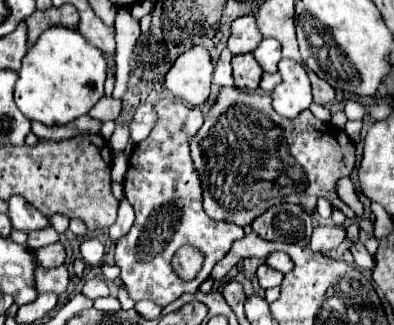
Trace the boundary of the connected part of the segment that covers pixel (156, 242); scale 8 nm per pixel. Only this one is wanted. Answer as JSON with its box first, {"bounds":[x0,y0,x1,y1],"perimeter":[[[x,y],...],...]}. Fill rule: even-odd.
{"bounds":[115,99,245,307],"perimeter":[[[165,99],[159,101],[155,105],[155,109],[159,115],[157,125],[153,127],[153,131],[147,139],[143,139],[141,143],[137,143],[133,147],[133,153],[129,157],[129,169],[127,169],[127,175],[123,181],[123,191],[125,191],[127,201],[135,209],[135,223],[133,223],[131,231],[123,239],[117,241],[115,265],[121,269],[121,273],[119,273],[121,285],[125,285],[125,291],[129,293],[129,297],[133,301],[149,299],[149,301],[165,307],[165,305],[173,303],[175,299],[179,299],[183,293],[197,293],[199,285],[209,277],[215,263],[221,261],[227,255],[227,251],[231,249],[231,243],[241,239],[245,233],[243,233],[243,227],[239,227],[239,225],[225,223],[225,221],[213,221],[201,207],[201,185],[199,185],[199,177],[197,177],[197,171],[195,171],[191,155],[189,155],[189,139],[195,137],[195,133],[203,125],[203,113],[197,107],[187,107],[183,103],[165,101]],[[185,243],[191,243],[193,247],[197,247],[199,251],[205,253],[203,269],[189,283],[181,281],[171,271],[171,257]]]}

